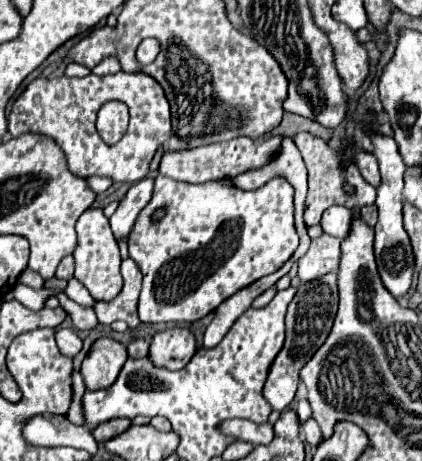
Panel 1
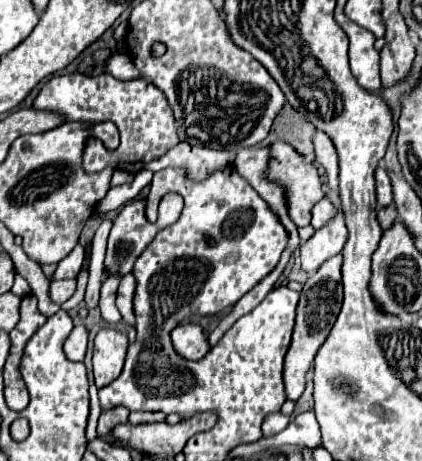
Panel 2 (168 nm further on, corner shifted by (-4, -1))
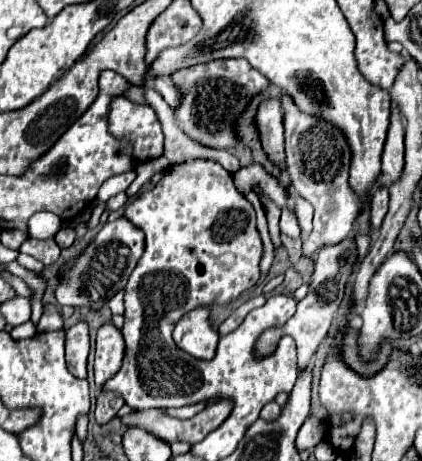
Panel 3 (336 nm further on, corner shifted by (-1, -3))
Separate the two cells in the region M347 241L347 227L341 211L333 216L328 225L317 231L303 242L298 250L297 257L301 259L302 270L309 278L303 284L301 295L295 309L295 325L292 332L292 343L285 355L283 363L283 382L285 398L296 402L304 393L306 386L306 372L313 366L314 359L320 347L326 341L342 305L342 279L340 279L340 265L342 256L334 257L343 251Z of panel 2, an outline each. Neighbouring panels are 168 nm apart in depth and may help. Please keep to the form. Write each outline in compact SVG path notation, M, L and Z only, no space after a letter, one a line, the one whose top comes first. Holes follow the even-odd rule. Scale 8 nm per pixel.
M338 211L328 225L317 229L312 237L301 244L297 257L302 261L302 270L308 276L314 275L328 259L343 251L346 241L345 218L343 213Z
M342 256L331 257L321 265L320 270L309 276L303 284L301 295L295 309L295 325L292 332L292 343L285 355L283 363L283 382L285 398L296 402L304 393L306 386L306 372L313 366L314 359L320 347L326 341L342 305L342 279L340 279L340 265Z

